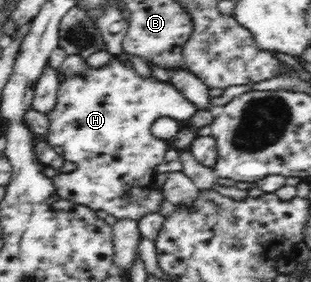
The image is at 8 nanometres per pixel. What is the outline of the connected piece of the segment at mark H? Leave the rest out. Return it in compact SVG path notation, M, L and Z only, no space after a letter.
M111 58L108 64L99 68L90 67L83 73L61 78L57 92L56 106L47 112L49 135L45 141L65 161L77 165L75 171L59 173L53 177L53 186L61 199L74 202L97 211L105 211L116 220L139 222L150 214L160 213L164 195L160 189L151 188L157 166L165 162L165 154L170 148L169 141L157 139L151 133L151 125L159 117L171 117L177 122L188 121L195 115L193 105L170 82L159 81L153 76L141 77L129 61Z

